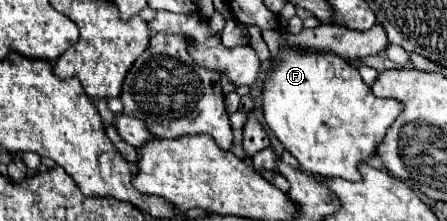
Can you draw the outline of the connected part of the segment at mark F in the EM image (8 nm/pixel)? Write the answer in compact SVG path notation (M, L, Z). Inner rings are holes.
M281 47L279 55L279 59L271 61L261 91L263 115L269 129L307 173L359 181L357 165L375 153L377 143L403 105L397 99L377 99L359 71L343 61L343 57L297 53L297 49L287 47Z

